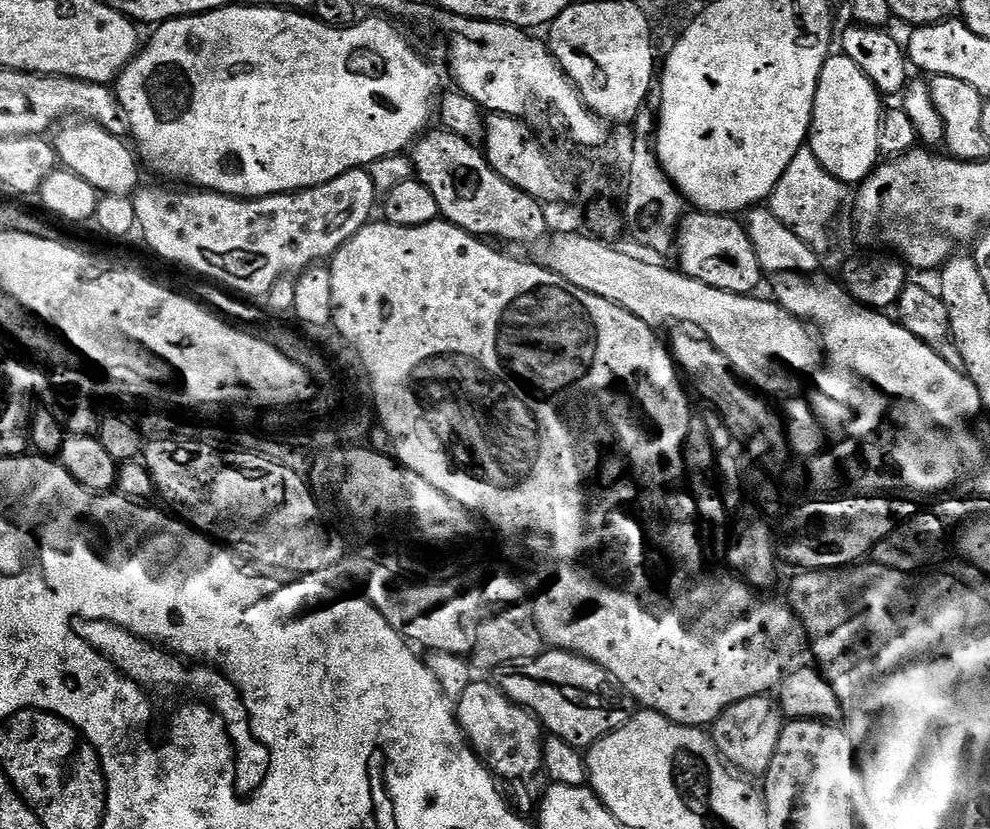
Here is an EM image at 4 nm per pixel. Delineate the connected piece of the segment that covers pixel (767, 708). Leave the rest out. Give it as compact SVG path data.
M767 695L746 698L742 702L734 702L713 724L710 725L710 739L712 741L712 751L718 757L721 756L723 763L729 769L740 772L756 772L762 774L768 768L768 763L774 752L774 746L780 737L780 731L784 729L785 717L780 710L770 701Z

